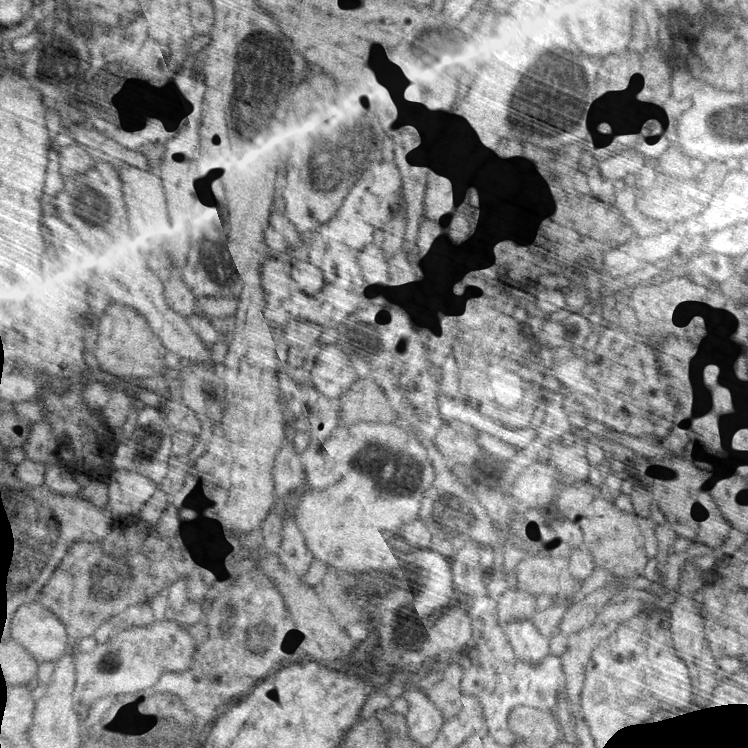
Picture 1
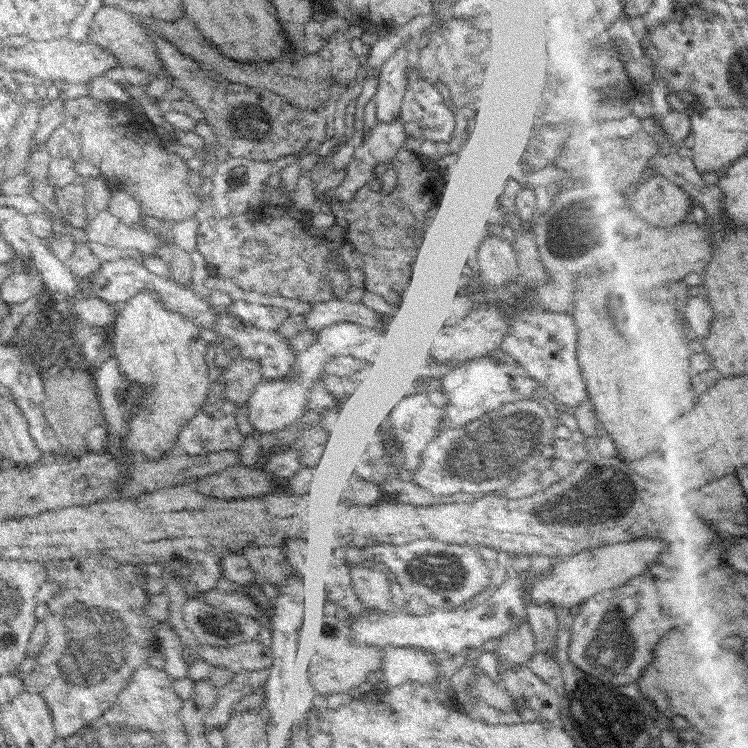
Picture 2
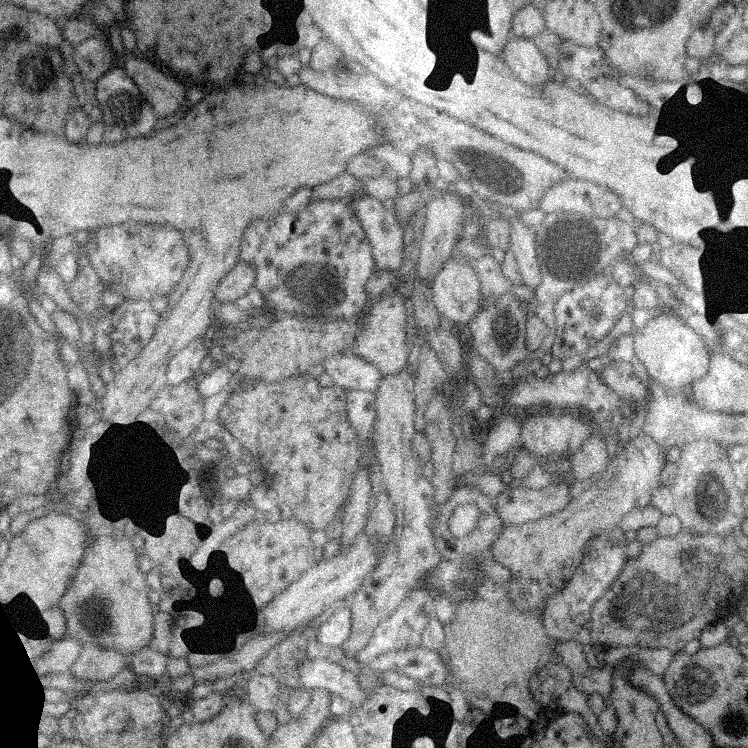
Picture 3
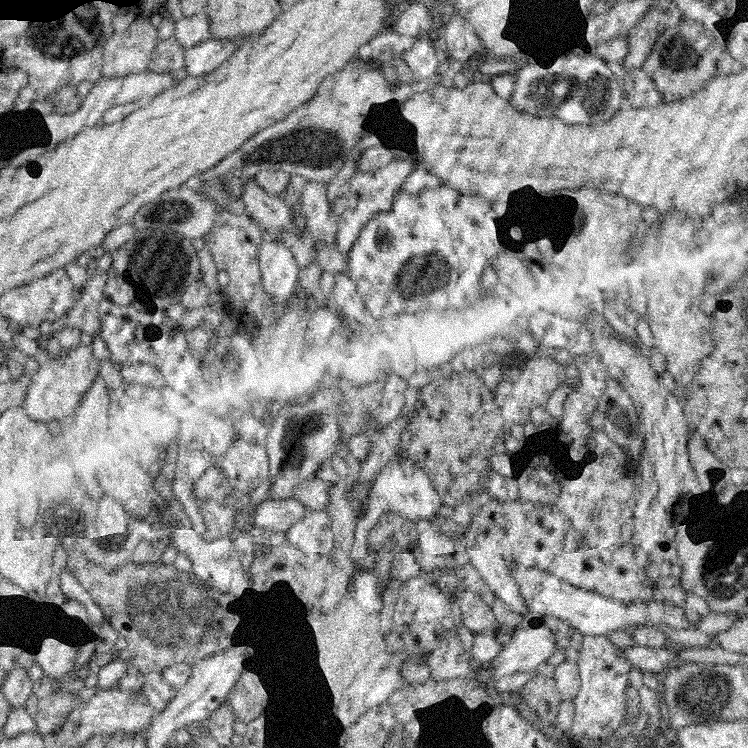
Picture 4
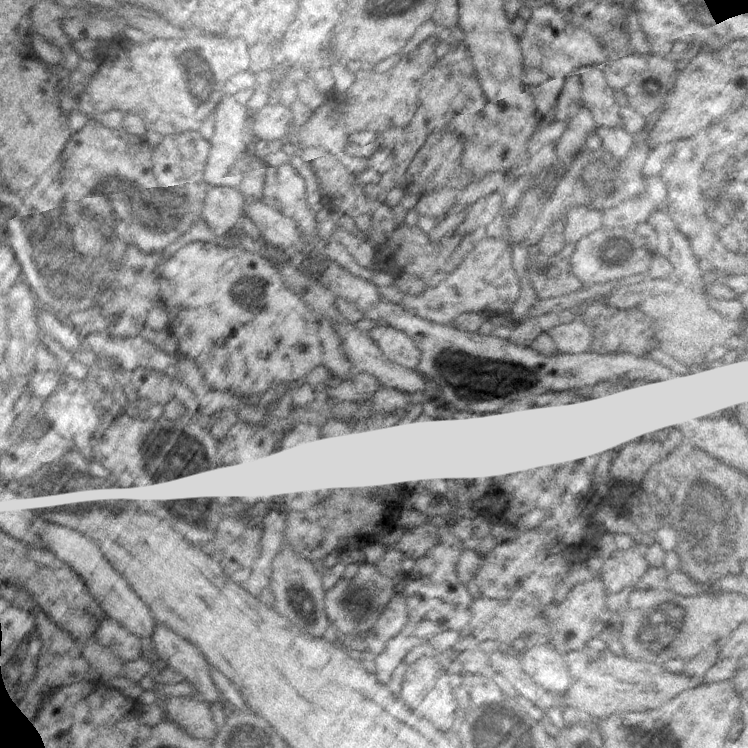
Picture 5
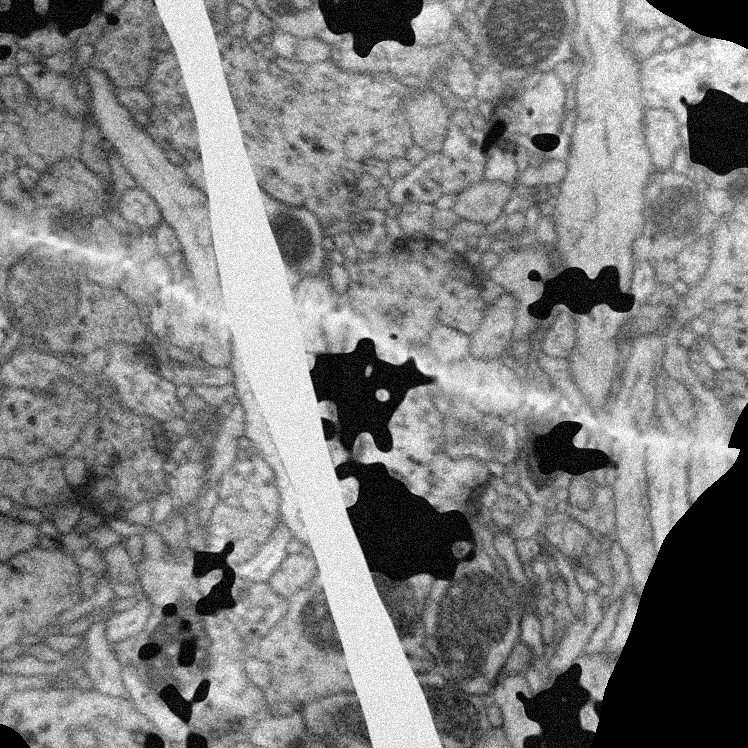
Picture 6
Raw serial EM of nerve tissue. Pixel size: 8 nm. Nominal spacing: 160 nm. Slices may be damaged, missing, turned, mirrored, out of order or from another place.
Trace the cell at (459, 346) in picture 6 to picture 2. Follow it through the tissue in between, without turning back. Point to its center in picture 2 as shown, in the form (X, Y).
(416, 419)

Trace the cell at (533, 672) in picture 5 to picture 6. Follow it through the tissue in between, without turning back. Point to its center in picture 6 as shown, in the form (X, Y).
(428, 24)

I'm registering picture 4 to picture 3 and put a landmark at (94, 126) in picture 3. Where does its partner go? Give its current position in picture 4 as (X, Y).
(620, 100)

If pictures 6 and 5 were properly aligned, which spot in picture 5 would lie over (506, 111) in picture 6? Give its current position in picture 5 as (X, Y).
(442, 663)

